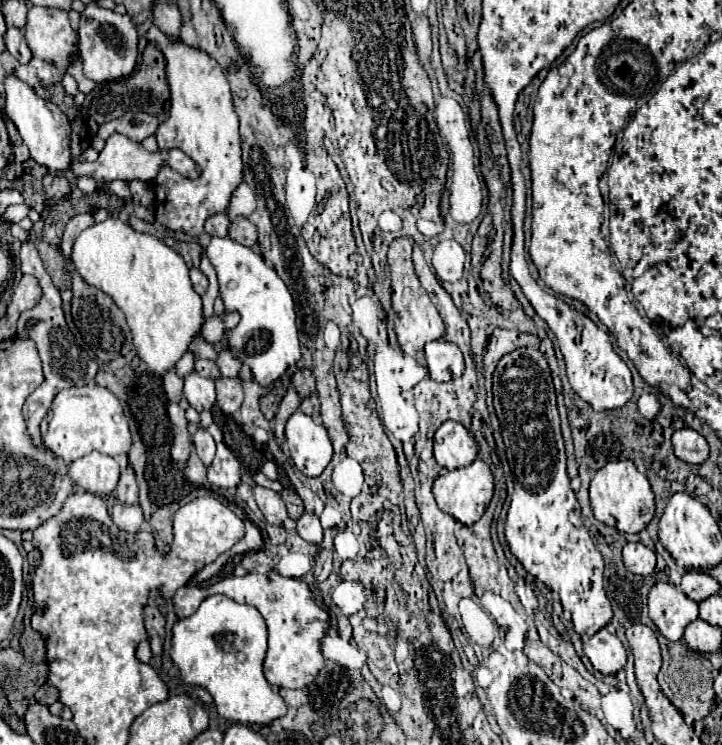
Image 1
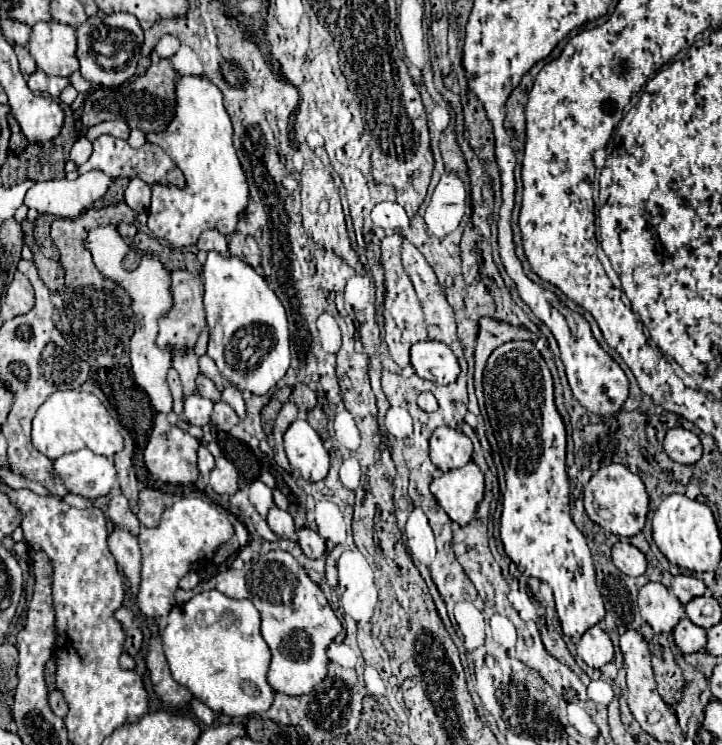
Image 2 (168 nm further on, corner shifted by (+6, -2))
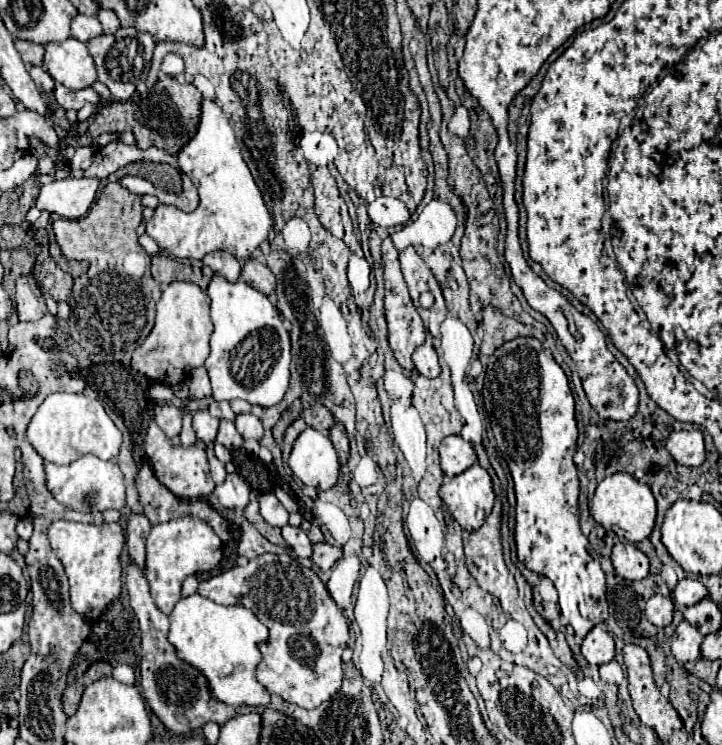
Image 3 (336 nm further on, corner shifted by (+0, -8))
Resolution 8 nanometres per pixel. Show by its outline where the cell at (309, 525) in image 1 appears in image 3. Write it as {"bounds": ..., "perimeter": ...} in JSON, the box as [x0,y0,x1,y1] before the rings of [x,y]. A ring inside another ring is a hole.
{"bounds":[312,542,342,570],"perimeter":[[[318,542],[312,546],[312,562],[320,568],[320,570],[330,570],[336,560],[342,556],[342,548],[338,546],[330,546],[326,542]]]}

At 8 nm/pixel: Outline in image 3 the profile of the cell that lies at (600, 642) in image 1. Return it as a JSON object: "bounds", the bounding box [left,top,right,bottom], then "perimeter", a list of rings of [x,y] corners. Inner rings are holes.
{"bounds":[582,626,614,666],"perimeter":[[[596,626],[582,642],[582,656],[590,666],[602,666],[614,660],[614,640],[604,626]]]}

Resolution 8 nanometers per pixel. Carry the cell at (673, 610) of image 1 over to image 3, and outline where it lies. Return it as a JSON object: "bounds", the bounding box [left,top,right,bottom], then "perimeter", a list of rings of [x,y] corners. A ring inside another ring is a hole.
{"bounds":[646,596,674,628],"perimeter":[[[652,596],[646,604],[646,618],[658,628],[668,626],[674,618],[672,598],[670,596]]]}

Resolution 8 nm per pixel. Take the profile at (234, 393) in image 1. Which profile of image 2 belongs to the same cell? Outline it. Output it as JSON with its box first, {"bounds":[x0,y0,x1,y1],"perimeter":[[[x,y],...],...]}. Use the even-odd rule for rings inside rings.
{"bounds":[212,402,238,432],"perimeter":[[[216,402],[212,412],[212,424],[222,432],[230,432],[230,428],[238,424],[238,416],[234,414],[234,410],[230,410],[230,406],[226,406],[226,402]]]}

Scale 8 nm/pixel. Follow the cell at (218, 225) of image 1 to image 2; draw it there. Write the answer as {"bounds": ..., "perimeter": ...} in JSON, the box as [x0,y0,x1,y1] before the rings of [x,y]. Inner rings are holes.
{"bounds":[196,230,228,256],"perimeter":[[[206,230],[200,236],[200,240],[198,240],[196,246],[198,246],[198,250],[204,250],[204,252],[214,250],[214,252],[218,252],[222,256],[228,256],[228,240],[226,240],[226,236],[218,234],[216,230]]]}

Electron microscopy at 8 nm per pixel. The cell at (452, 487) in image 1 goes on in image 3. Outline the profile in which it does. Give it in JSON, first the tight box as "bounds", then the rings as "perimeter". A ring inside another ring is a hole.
{"bounds":[440,464,494,532],"perimeter":[[[474,464],[466,472],[444,482],[440,498],[448,506],[454,520],[468,532],[478,530],[494,506],[494,490],[490,474]]]}

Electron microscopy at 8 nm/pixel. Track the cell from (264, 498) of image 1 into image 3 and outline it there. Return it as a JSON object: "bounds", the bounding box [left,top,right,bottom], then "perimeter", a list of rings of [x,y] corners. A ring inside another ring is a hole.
{"bounds":[282,524,312,558],"perimeter":[[[286,524],[286,526],[282,526],[282,536],[288,542],[288,546],[294,550],[296,556],[300,556],[300,558],[312,556],[312,542],[308,540],[308,536],[302,528]]]}

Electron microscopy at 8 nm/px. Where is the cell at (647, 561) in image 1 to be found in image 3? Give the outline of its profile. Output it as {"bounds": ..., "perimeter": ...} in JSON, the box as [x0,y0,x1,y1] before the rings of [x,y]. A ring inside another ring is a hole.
{"bounds":[612,542,650,580],"perimeter":[[[622,542],[612,550],[612,564],[616,572],[626,580],[644,580],[650,570],[650,560],[634,544]]]}

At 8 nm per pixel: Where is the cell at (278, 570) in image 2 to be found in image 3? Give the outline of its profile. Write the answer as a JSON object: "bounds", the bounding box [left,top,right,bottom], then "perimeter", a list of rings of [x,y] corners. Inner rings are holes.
{"bounds":[198,554,348,708],"perimeter":[[[262,554],[248,562],[248,566],[236,566],[226,570],[210,580],[200,582],[198,594],[206,596],[218,604],[240,604],[250,608],[260,622],[264,622],[270,630],[270,642],[262,648],[262,662],[258,664],[256,678],[258,682],[268,688],[272,694],[278,694],[286,702],[298,704],[302,708],[316,708],[334,696],[342,686],[342,650],[348,644],[348,622],[342,616],[340,608],[328,594],[324,582],[312,568],[302,566],[290,554]]]}

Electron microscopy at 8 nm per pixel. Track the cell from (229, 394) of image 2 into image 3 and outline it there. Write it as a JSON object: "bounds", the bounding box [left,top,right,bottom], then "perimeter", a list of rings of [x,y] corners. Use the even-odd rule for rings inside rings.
{"bounds":[234,414,262,440],"perimeter":[[[236,414],[234,424],[244,438],[254,438],[254,440],[262,438],[262,422],[254,414]]]}

